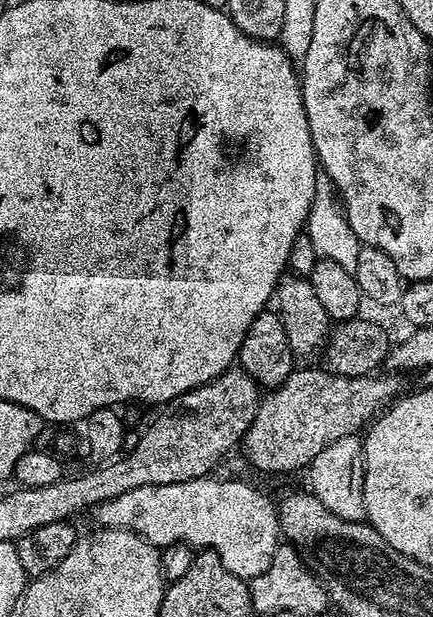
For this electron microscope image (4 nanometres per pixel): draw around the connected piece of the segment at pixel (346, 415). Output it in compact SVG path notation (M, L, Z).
M319 368L319 370L294 369L284 384L271 389L267 393L270 395L267 398L265 395L259 401L256 416L240 443L241 449L246 449L247 460L256 469L263 470L266 474L290 474L293 470L305 471L314 458L320 456L324 448L328 448L328 444L349 434L357 435L375 415L385 411L391 405L392 399L399 393L397 392L398 382L394 379L397 377L378 377L345 378L339 374L331 374L325 368Z

